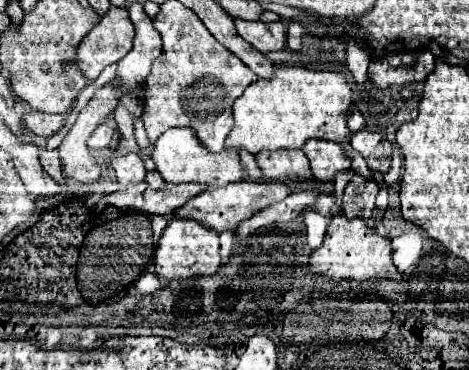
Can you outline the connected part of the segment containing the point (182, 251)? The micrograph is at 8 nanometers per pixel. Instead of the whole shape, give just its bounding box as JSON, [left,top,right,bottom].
[154,215,220,281]

